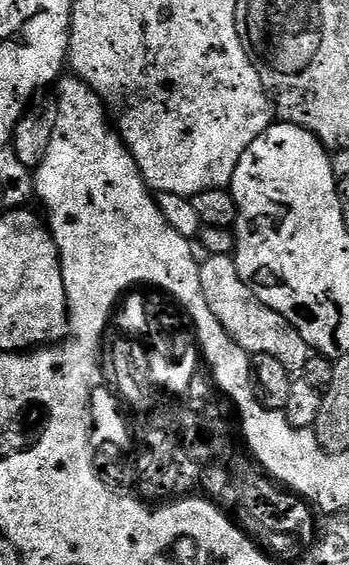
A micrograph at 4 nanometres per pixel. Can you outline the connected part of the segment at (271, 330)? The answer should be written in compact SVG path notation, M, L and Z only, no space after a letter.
M211 255L201 260L200 289L204 289L204 301L208 301L208 309L212 309L212 313L216 315L216 321L220 321L220 325L228 332L231 339L239 343L247 353L251 356L267 355L268 357L276 357L276 361L280 361L280 365L284 365L284 369L291 373L305 372L308 361L312 357L312 352L308 344L304 341L304 337L300 337L298 330L284 317L280 317L280 313L276 313L272 309L265 307L251 293L250 287L240 277L240 273L236 269L231 256Z

